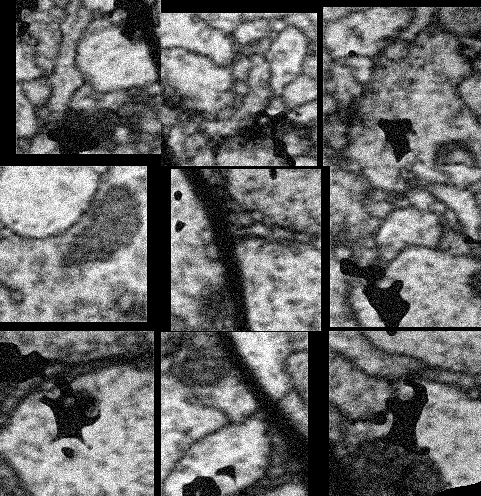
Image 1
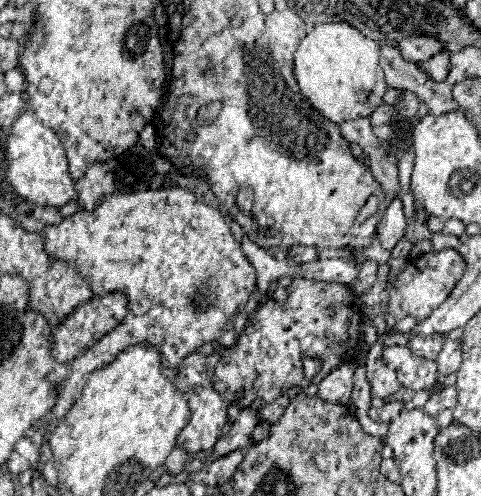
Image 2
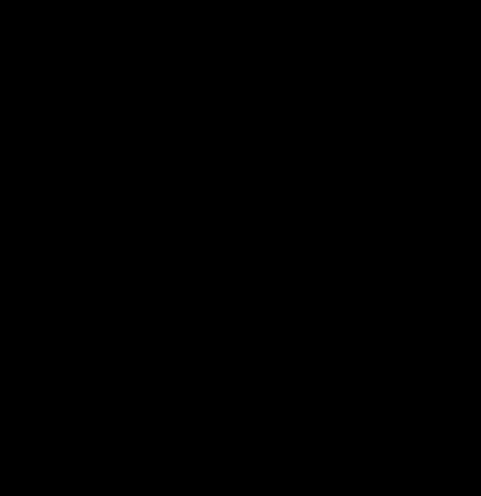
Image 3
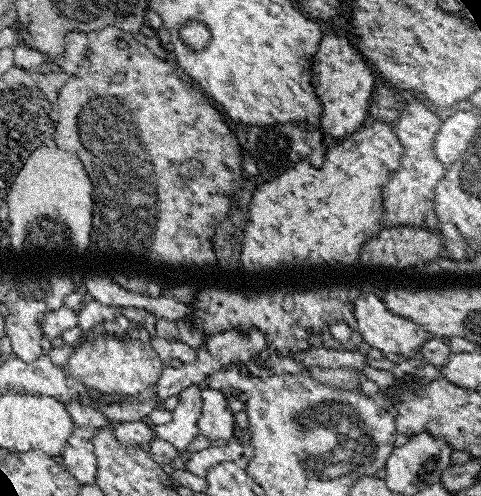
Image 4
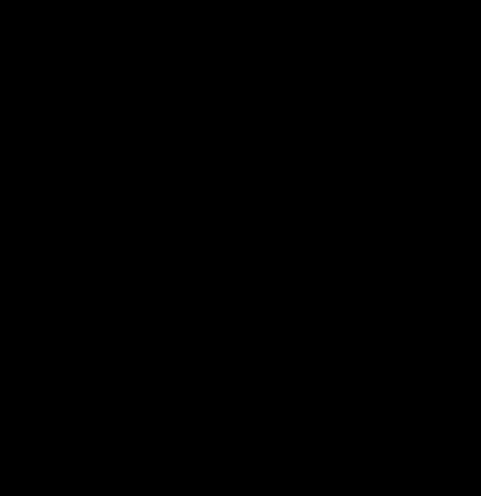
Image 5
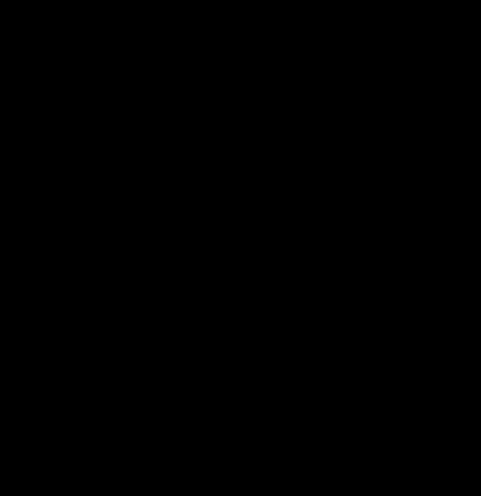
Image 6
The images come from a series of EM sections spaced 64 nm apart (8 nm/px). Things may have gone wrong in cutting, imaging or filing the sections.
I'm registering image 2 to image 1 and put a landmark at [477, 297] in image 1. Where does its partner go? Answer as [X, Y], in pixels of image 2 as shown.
[120, 457]

